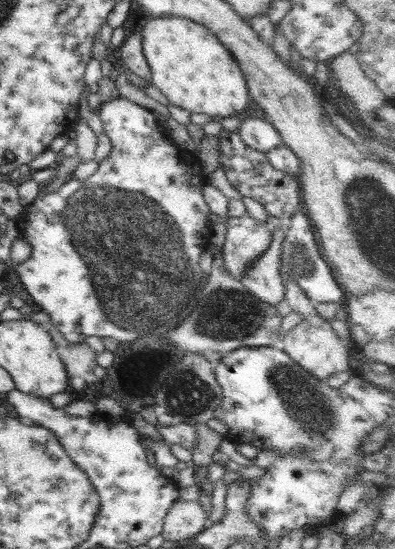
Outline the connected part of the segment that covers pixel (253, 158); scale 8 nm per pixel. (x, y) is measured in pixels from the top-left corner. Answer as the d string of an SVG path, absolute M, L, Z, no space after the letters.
M222 130L217 135L219 141L219 163L224 166L228 181L244 197L255 199L266 209L269 215L277 218L292 217L302 211L302 188L297 178L274 169L265 152L250 149L237 131Z

